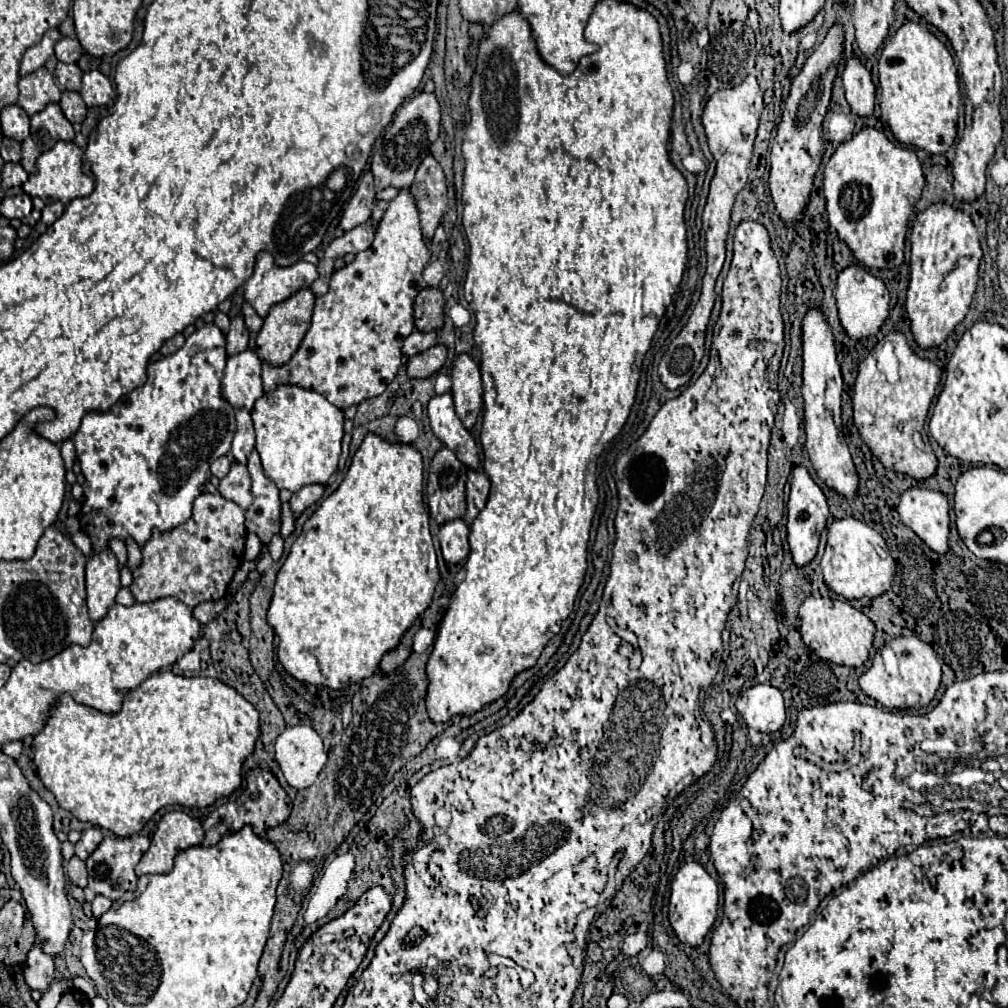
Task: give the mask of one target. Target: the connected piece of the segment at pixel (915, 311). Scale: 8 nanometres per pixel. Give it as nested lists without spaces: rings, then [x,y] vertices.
[[[935,203],[929,205],[925,211],[921,211],[913,219],[911,227],[911,281],[907,289],[907,315],[911,321],[911,329],[915,335],[915,341],[923,347],[935,347],[945,341],[945,337],[957,327],[957,323],[963,321],[963,317],[969,311],[969,305],[975,295],[977,287],[977,269],[979,261],[983,257],[981,243],[979,243],[979,231],[973,223],[971,215],[967,215],[963,209],[957,209],[949,203]]]

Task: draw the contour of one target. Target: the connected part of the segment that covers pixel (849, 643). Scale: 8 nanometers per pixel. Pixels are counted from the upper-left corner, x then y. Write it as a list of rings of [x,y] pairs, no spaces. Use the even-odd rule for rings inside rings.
[[[807,597],[799,609],[799,619],[801,619],[799,631],[805,645],[821,659],[833,661],[837,665],[847,665],[847,667],[859,667],[867,661],[869,649],[873,645],[875,627],[871,619],[867,619],[861,611],[851,607],[849,601]]]

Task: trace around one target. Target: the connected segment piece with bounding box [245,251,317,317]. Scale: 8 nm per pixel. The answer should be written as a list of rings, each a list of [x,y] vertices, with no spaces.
[[[267,251],[257,255],[255,273],[245,281],[245,299],[251,307],[261,315],[267,317],[269,309],[301,287],[309,287],[317,279],[317,267],[305,261],[297,261],[289,267],[279,267]]]

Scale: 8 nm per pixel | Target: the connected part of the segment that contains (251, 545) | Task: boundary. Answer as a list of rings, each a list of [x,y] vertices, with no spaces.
[[[249,533],[246,538],[245,543],[245,560],[251,561],[254,560],[260,553],[262,544],[259,538],[256,535]]]

